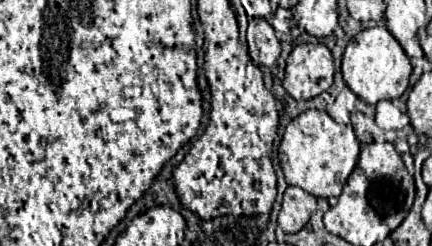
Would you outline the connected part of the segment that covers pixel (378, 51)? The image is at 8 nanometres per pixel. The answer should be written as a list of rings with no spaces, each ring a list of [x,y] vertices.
[[[374,26],[358,32],[344,50],[342,76],[346,80],[346,86],[366,104],[378,104],[384,98],[400,98],[408,88],[410,74],[410,58],[406,56],[400,42],[384,26]]]

